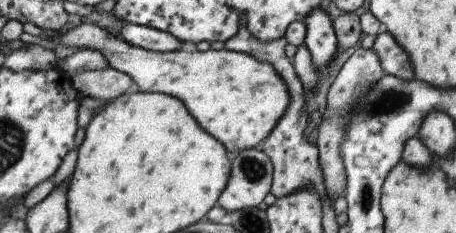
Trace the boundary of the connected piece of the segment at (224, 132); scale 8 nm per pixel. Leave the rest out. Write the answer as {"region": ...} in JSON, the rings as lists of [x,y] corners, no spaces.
{"region":[[[89,23],[65,32],[42,30],[44,43],[59,51],[87,48],[103,54],[109,68],[126,73],[140,92],[157,92],[179,98],[189,115],[211,137],[233,154],[255,148],[271,133],[290,102],[286,83],[271,67],[243,52],[185,48],[177,51],[149,51],[124,42],[119,36]]]}

